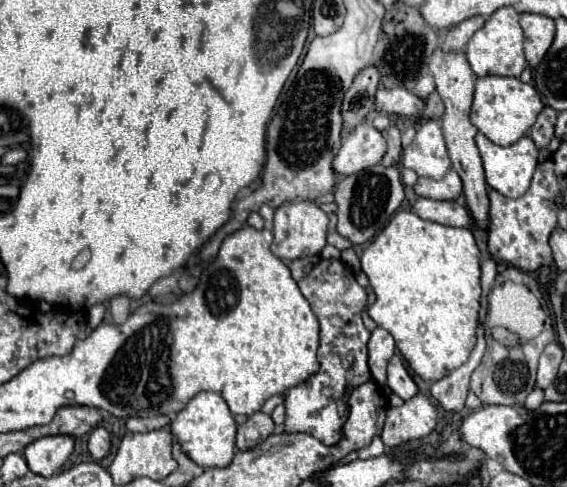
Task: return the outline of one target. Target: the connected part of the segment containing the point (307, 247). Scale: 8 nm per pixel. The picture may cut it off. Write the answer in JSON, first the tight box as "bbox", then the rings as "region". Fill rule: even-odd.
{"bbox":[271,201,329,261],"region":[[[311,201],[283,203],[275,211],[271,251],[283,261],[293,261],[293,259],[299,259],[305,255],[319,255],[321,249],[327,245],[327,225],[329,225],[327,213],[321,211],[315,203],[311,203]]]}

